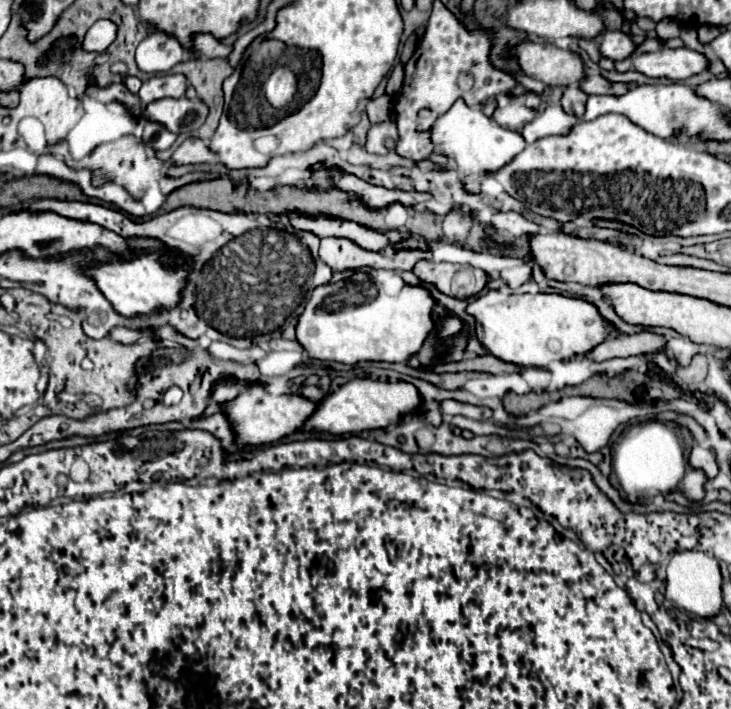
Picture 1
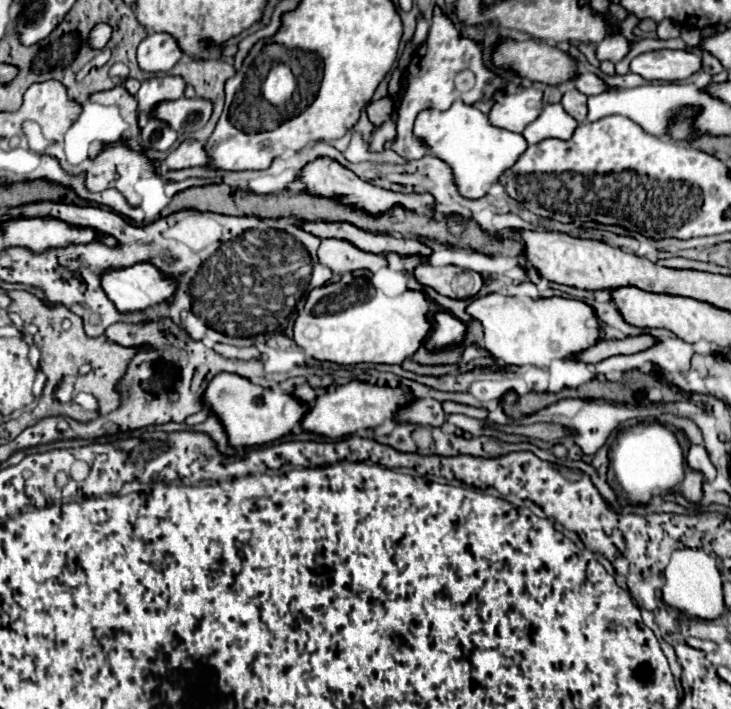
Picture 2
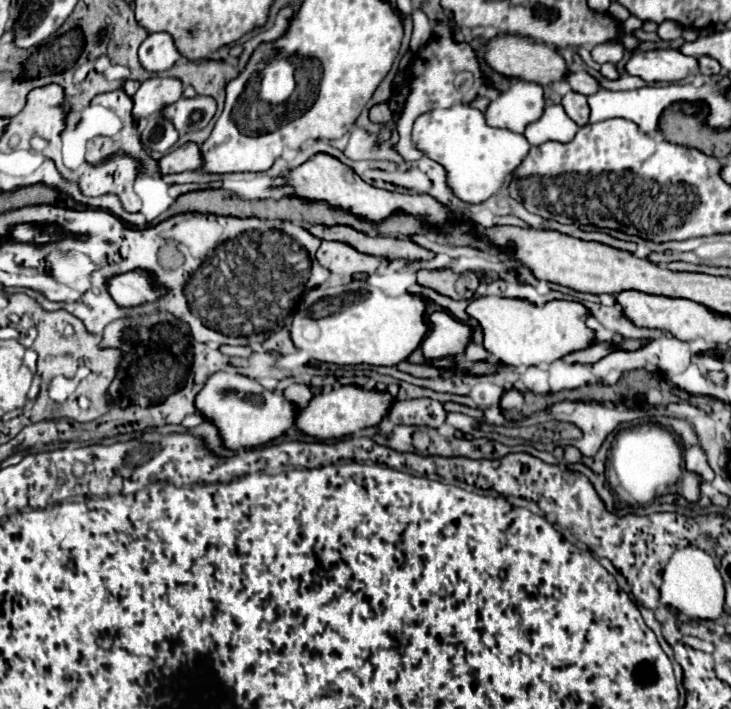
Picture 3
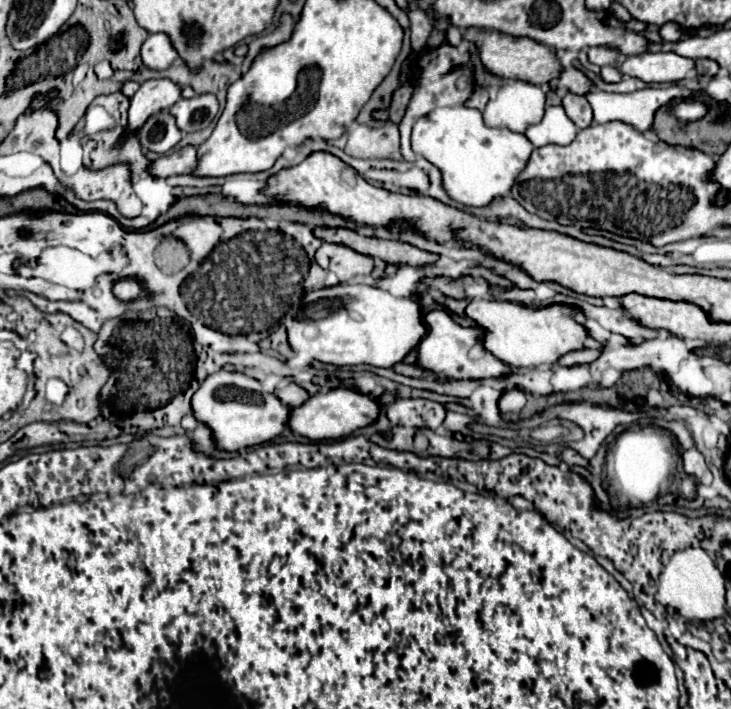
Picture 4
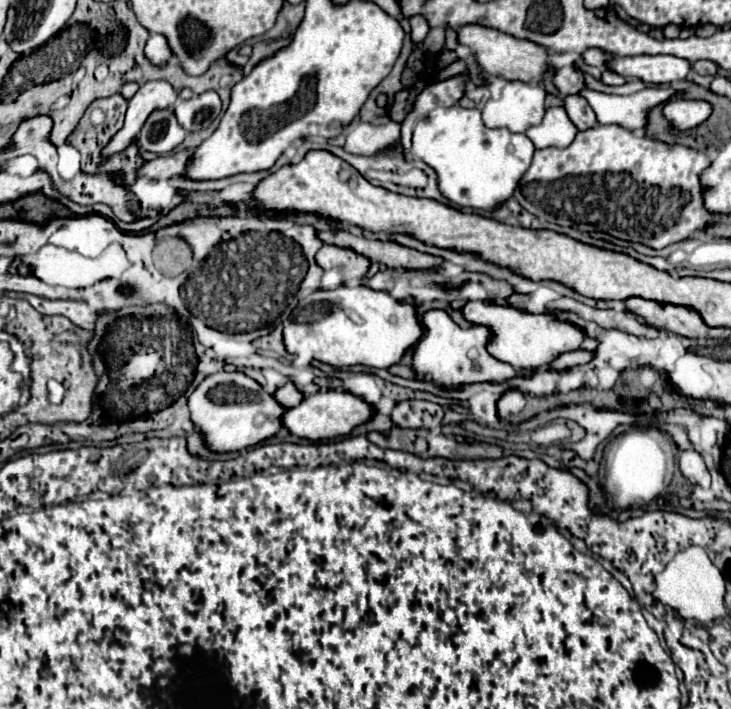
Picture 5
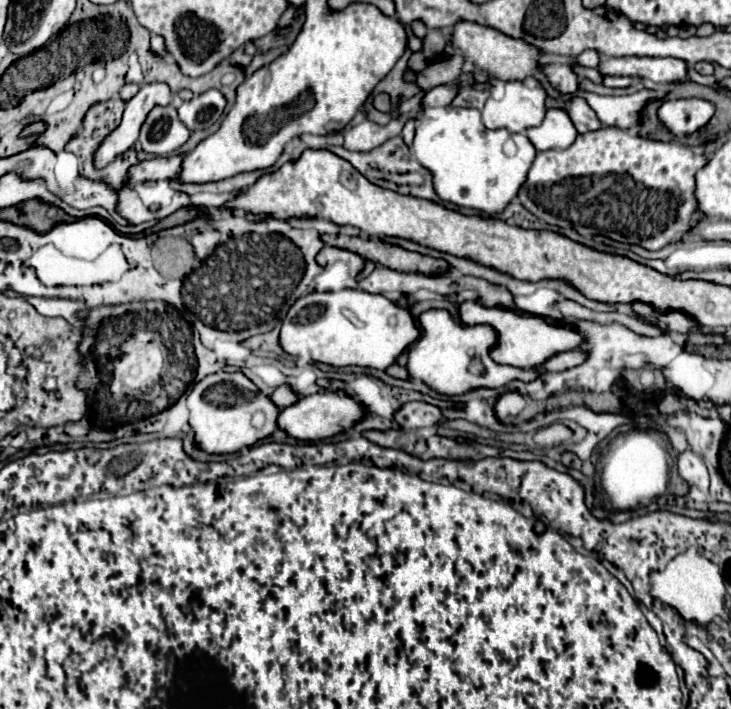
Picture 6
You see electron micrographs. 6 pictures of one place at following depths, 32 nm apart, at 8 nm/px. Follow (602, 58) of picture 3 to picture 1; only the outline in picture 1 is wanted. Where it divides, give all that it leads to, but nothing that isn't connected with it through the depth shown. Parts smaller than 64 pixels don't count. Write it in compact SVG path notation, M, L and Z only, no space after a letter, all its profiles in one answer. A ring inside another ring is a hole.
M606 30L598 50L602 58L610 58L614 62L628 58L636 48L636 42L630 40L628 36L624 36L620 30Z

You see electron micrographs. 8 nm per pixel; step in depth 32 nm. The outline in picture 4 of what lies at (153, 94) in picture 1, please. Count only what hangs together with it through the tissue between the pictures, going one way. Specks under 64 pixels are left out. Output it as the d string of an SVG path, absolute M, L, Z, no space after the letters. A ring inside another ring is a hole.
M148 80L140 86L140 90L130 98L128 110L128 126L122 134L122 142L140 130L148 116L172 108L180 98L180 88L170 80Z

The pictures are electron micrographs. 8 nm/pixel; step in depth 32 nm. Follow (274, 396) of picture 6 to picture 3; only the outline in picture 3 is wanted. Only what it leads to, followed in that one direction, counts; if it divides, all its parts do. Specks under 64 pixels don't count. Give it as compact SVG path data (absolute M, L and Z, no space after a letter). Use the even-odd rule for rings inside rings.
M290 384L288 388L282 390L282 398L288 400L288 402L292 402L294 406L302 408L304 404L308 404L308 400L312 398L312 394L310 394L310 390L304 384Z

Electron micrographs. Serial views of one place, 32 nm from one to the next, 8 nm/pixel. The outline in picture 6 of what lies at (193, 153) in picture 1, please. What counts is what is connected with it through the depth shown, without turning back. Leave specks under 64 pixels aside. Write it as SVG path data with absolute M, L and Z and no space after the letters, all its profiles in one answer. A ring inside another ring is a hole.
M166 156L166 158L152 158L138 162L128 168L128 186L136 186L146 180L172 180L180 170L180 156Z

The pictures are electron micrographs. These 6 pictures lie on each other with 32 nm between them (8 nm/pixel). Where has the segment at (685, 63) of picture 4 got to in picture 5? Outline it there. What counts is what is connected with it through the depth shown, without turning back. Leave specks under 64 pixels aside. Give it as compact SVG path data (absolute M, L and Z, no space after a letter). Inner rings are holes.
M626 56L606 60L606 68L626 78L640 78L652 84L672 84L688 78L688 60L676 56Z

